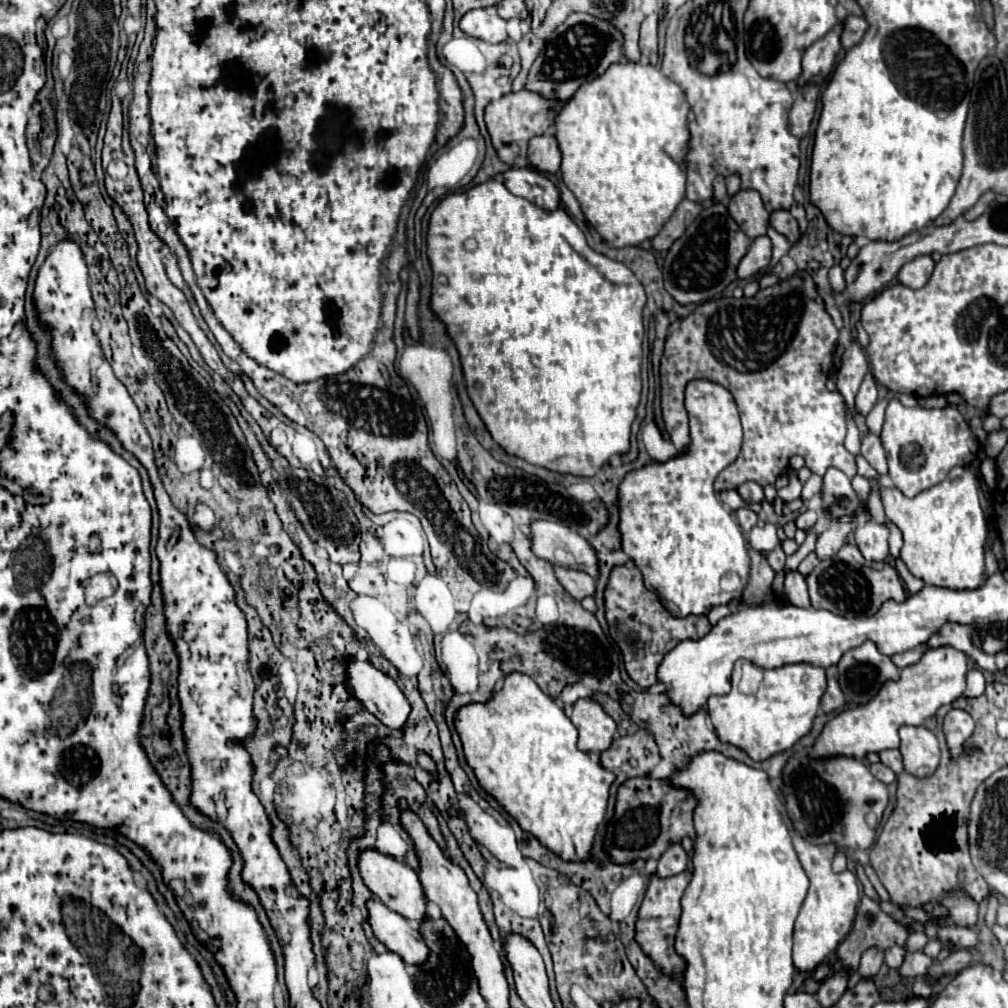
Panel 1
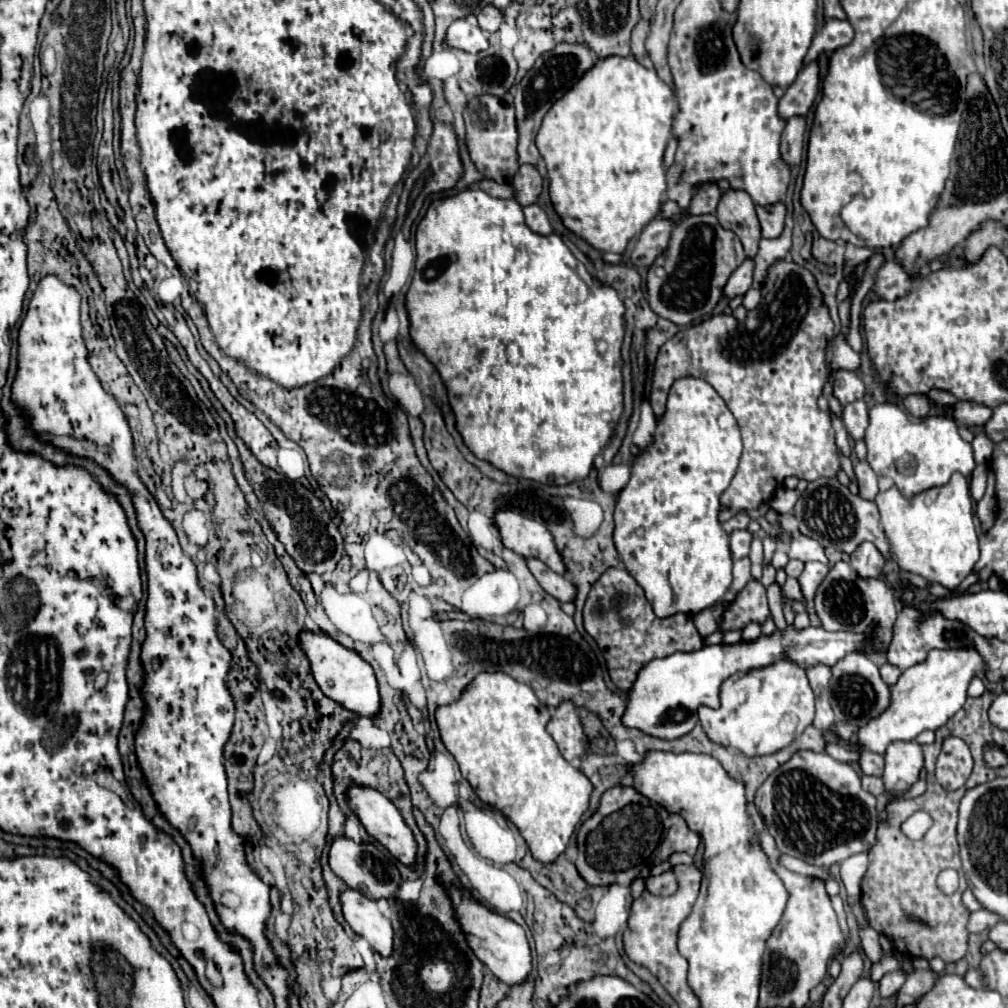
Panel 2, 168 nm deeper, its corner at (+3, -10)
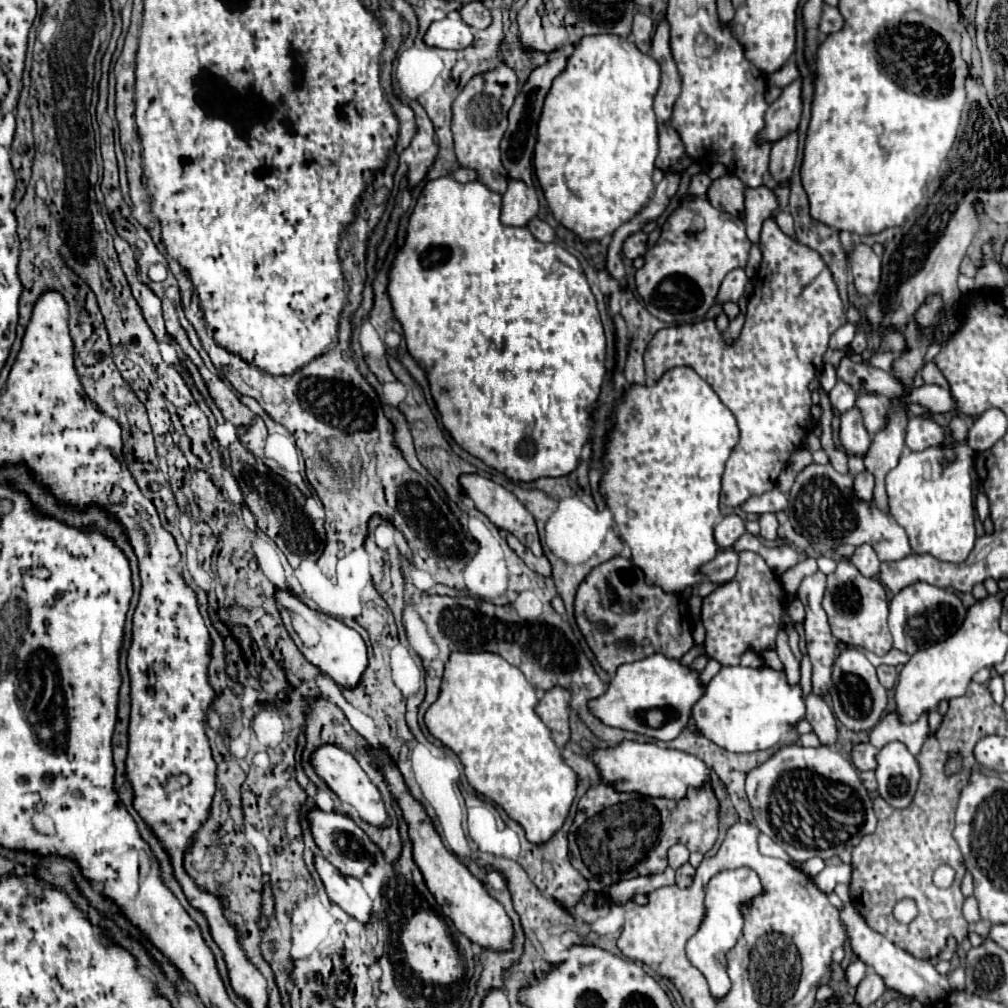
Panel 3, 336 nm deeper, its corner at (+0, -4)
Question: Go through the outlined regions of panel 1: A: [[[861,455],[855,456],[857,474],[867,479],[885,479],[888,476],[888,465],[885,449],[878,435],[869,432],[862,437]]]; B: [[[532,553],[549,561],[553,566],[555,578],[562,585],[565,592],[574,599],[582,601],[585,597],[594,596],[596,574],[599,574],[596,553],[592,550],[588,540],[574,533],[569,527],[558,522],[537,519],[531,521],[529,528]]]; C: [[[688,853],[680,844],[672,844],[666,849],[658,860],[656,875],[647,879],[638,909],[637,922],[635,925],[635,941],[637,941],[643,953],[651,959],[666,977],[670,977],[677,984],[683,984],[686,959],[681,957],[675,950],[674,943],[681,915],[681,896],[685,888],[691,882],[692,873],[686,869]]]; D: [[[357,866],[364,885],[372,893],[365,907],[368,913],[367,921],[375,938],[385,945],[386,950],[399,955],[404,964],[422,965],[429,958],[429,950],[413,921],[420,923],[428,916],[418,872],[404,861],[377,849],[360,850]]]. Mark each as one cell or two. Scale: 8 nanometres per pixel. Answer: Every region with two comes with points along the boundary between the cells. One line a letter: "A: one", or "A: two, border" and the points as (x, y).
A: two, border (861, 454), (865, 462), (880, 478)
B: two, border (554, 566), (560, 565), (583, 570), (595, 578)
C: two, border (685, 867), (677, 874), (664, 878), (655, 875)
D: two, border (372, 896), (377, 896), (391, 909), (412, 921)

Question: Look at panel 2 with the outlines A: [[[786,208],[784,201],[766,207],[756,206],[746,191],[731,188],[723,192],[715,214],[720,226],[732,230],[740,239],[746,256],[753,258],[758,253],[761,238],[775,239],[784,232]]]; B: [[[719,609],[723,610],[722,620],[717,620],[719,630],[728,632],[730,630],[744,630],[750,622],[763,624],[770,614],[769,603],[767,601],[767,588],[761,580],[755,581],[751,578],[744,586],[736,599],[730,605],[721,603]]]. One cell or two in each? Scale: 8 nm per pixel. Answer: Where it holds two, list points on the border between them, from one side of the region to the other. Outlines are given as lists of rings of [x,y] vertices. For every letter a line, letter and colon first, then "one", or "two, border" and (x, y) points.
A: two, border (756, 206), (755, 213), (762, 237)
B: one

